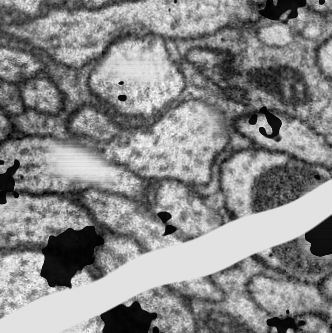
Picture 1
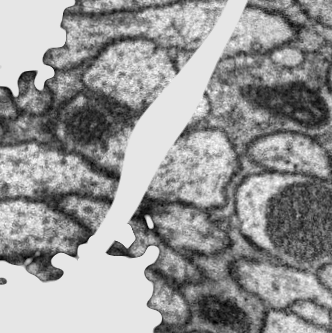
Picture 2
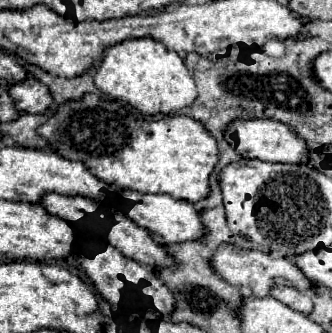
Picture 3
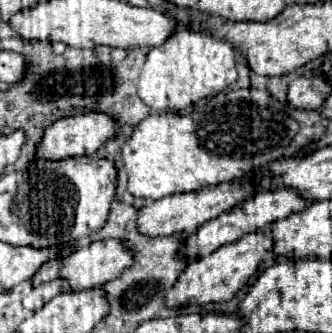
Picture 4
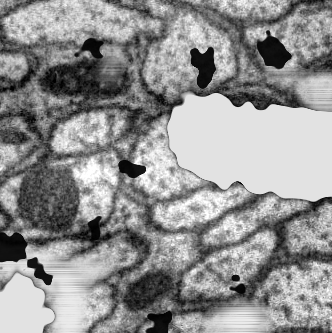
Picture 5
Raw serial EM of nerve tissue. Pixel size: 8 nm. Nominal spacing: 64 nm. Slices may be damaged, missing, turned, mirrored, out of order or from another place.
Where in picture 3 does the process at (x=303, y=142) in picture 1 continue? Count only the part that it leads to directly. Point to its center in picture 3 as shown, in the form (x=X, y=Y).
(x=270, y=141)

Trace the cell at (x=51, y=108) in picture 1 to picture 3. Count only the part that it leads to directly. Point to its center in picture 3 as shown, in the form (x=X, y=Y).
(x=29, y=96)

